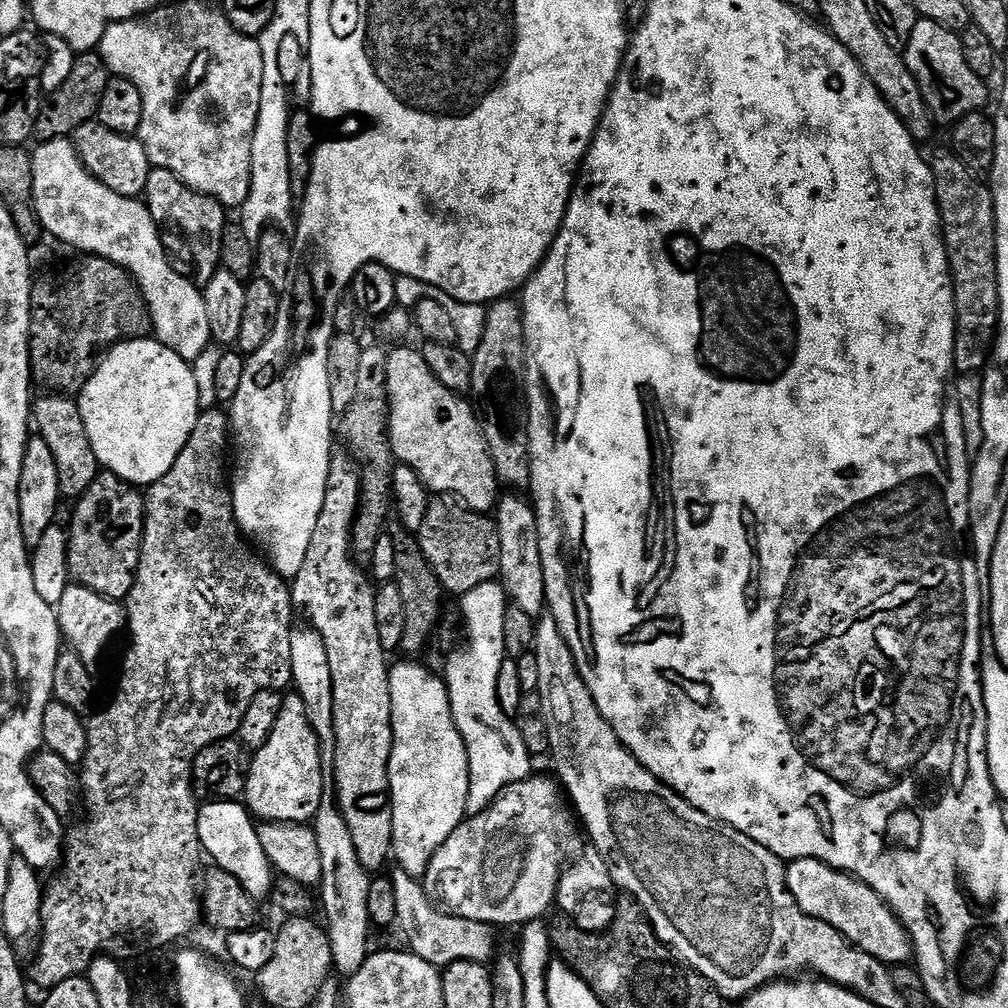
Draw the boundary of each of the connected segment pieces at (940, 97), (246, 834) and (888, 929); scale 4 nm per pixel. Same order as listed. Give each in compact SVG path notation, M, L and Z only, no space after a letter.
M917 19L902 55L922 90L928 111L939 123L941 120L947 126L955 125L966 114L979 112L985 107L988 84L967 65L961 37L952 29L933 20Z
M220 798L212 803L216 804L205 803L200 810L199 834L204 841L205 853L220 860L220 868L236 876L252 896L263 898L267 892L269 895L274 888L274 867L264 852L251 811L232 798Z
M814 858L791 861L786 871L790 894L794 894L794 902L798 902L798 906L806 914L834 926L834 930L838 930L850 943L855 944L866 954L878 958L883 964L904 966L913 959L912 939L908 936L908 931L904 929L903 922L896 917L896 913L888 907L887 902L873 888L866 886L856 877L841 872L839 868L832 868L826 862Z

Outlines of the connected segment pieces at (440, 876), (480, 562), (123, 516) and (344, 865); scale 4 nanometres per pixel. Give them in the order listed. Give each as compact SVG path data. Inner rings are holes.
M531 774L505 788L484 812L468 816L461 822L458 830L454 830L454 834L450 834L450 838L446 838L446 842L436 851L428 872L422 878L432 903L446 913L491 926L526 926L532 920L549 915L548 907L556 904L556 888L560 885L560 873L566 864L564 835L571 830L572 820L574 822L573 809L561 785L553 780L548 776Z
M440 494L431 501L418 539L445 593L463 594L500 575L500 539L495 519L475 512L457 496Z
M105 471L79 497L76 518L67 545L67 566L77 585L113 602L123 601L136 585L136 570L144 546L146 496L137 485L128 484Z
M321 809L312 822L312 829L318 838L323 862L330 867L330 880L332 876L332 890L323 892L322 906L326 914L326 931L330 938L333 965L337 971L340 970L343 973L342 975L349 976L356 973L370 955L368 938L370 930L372 931L372 923L368 899L373 879L361 862L353 832L339 809Z

